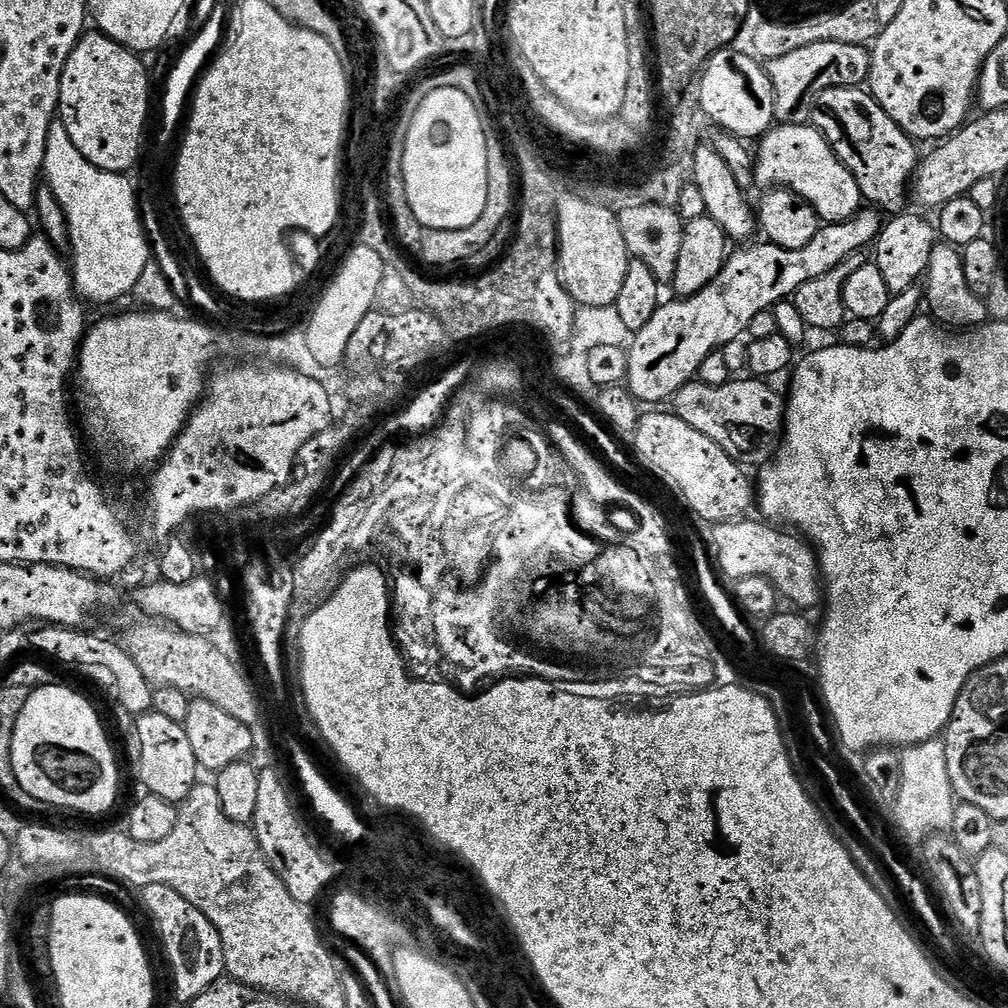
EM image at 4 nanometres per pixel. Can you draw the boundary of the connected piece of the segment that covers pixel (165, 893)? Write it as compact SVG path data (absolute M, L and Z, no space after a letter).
M149 886L143 889L142 896L149 914L156 919L164 952L172 963L172 980L176 983L177 1001L198 998L198 994L202 994L206 986L218 982L218 978L226 972L222 938L218 938L218 930L214 930L206 914L190 906L190 902L186 902L186 898L178 894L178 890L170 890L170 886Z

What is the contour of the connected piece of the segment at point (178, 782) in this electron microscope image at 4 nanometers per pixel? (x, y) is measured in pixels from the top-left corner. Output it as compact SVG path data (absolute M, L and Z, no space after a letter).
M155 710L137 717L134 724L140 742L140 780L144 790L164 801L183 803L196 784L195 774L198 766L183 724L173 722Z

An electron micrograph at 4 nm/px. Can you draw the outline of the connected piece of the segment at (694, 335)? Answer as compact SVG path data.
M864 206L849 220L837 224L825 223L818 230L818 234L814 234L812 241L807 246L802 246L802 250L786 250L782 246L767 242L737 247L740 249L736 253L733 251L727 257L720 276L714 278L693 296L684 299L672 298L669 304L668 301L661 303L654 318L650 318L650 322L646 322L646 326L642 326L642 330L638 330L631 337L626 348L628 391L644 406L658 406L661 405L658 403L662 400L671 401L682 386L693 383L699 377L702 362L706 362L706 358L710 358L712 352L727 349L727 344L734 343L740 335L743 337L747 333L750 322L754 322L757 314L772 310L776 304L795 297L796 292L802 286L806 286L806 282L814 278L822 278L822 274L834 270L834 266L838 266L838 262L842 262L850 254L865 251L869 246L875 245L881 227L881 213L871 206Z

